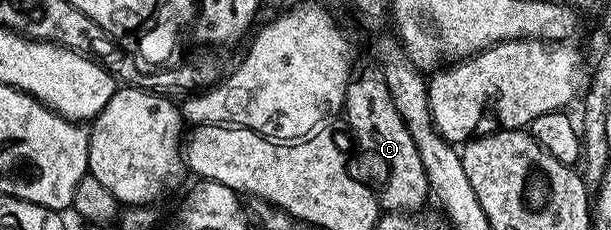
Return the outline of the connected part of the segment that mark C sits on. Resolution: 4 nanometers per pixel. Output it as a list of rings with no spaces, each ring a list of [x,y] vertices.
[[[367,68],[362,74],[357,73],[350,79],[345,95],[345,106],[343,116],[347,118],[347,124],[355,138],[359,148],[359,168],[355,170],[358,179],[372,182],[374,192],[377,196],[377,203],[382,211],[417,212],[430,197],[429,183],[427,182],[426,170],[423,169],[422,159],[419,158],[418,147],[415,140],[407,130],[403,118],[400,117],[395,107],[395,102],[391,99],[391,92],[387,88],[386,80],[383,78],[380,69]]]

